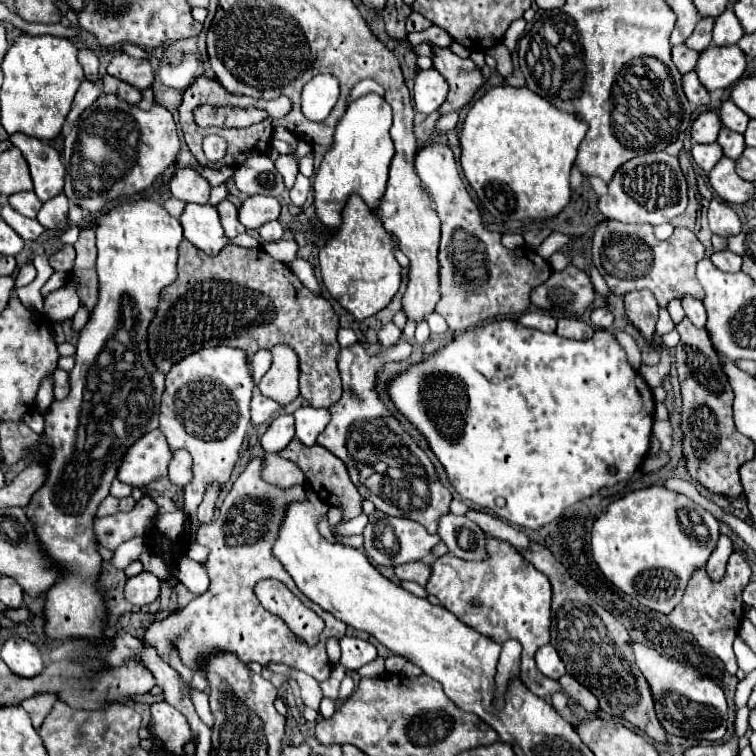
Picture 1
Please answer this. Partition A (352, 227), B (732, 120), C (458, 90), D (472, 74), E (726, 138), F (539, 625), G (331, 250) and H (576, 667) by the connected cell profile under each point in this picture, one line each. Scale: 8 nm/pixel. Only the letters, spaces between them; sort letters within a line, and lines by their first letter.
A G
B
C D
E
F
H

